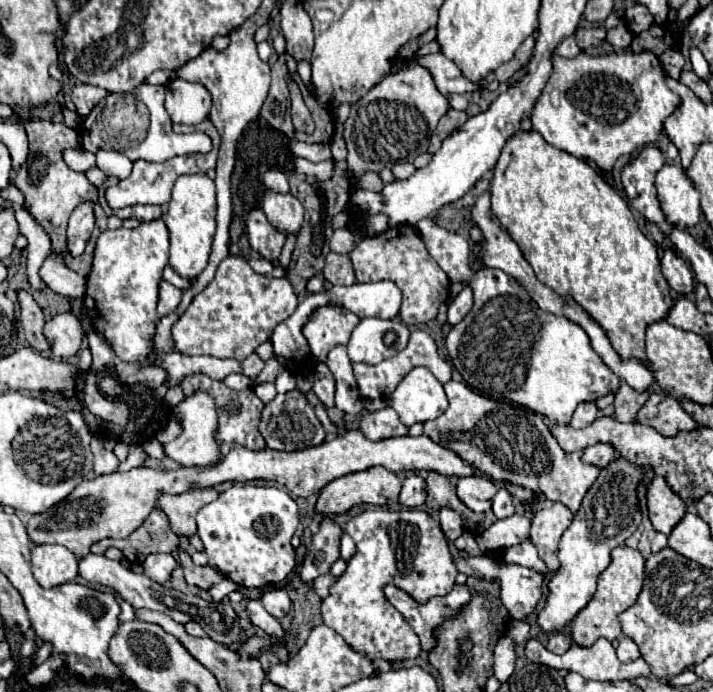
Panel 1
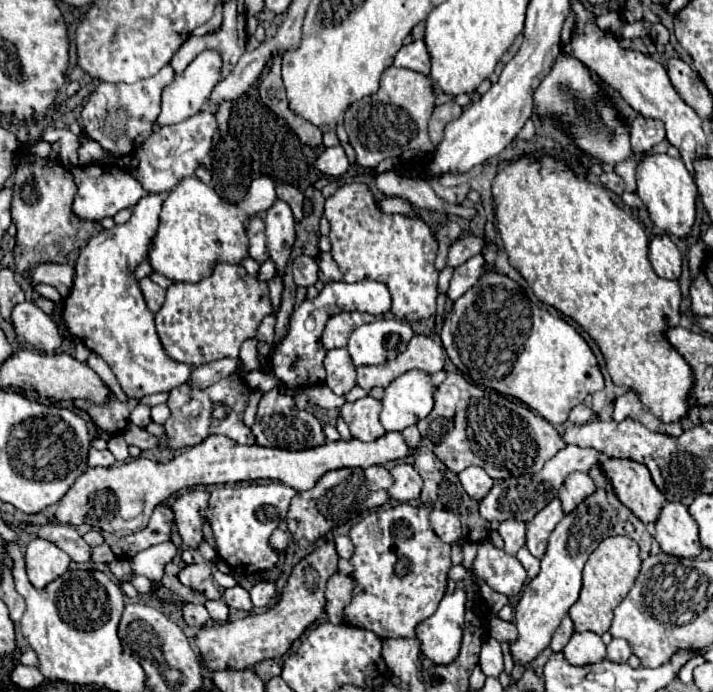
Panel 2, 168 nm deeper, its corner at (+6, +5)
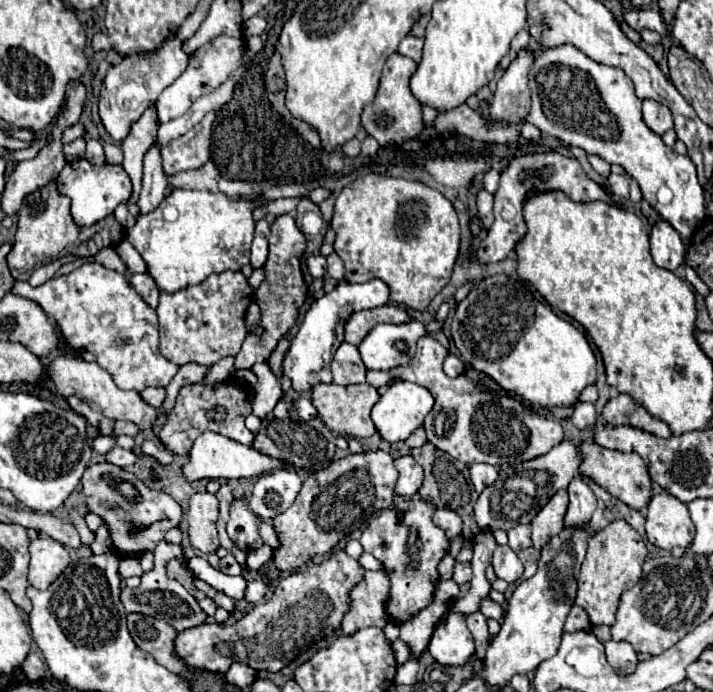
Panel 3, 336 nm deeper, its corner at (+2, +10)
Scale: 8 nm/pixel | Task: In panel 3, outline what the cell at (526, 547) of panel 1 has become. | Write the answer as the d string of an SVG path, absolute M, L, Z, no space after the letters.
M530 547L530 549L524 549L522 553L518 553L518 557L520 557L520 561L526 567L522 579L530 579L536 573L536 565L538 565L538 559L540 559L540 551L536 551L534 547Z

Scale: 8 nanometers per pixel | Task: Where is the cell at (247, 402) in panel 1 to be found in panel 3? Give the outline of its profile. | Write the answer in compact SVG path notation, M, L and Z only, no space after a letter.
M222 381L222 383L214 383L214 385L186 385L180 389L176 407L174 407L172 415L168 417L168 423L158 433L158 439L168 451L172 451L180 457L188 455L196 437L204 431L216 431L238 443L252 445L254 433L248 431L244 425L244 419L248 413L252 413L248 391L238 381Z

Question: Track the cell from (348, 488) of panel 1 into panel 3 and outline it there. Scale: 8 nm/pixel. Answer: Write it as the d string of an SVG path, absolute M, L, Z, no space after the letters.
M384 451L356 453L332 461L326 469L312 473L294 505L274 517L274 529L282 541L282 547L274 551L274 563L280 571L292 571L312 559L312 555L324 555L342 537L362 529L366 521L380 509L392 507L394 485L398 471L394 461Z

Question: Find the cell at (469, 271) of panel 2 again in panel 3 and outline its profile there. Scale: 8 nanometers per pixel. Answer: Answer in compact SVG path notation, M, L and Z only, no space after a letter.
M556 151L534 153L534 155L524 155L524 157L512 159L510 167L500 177L498 193L494 195L496 221L490 227L490 231L486 233L484 241L474 251L474 257L478 259L478 263L486 265L486 263L496 263L496 261L506 259L508 253L514 249L514 245L524 237L526 223L522 219L522 203L530 191L556 191L556 189L570 195L572 201L606 201L606 203L612 203L608 193L604 191L604 187L590 181L576 159L564 157Z

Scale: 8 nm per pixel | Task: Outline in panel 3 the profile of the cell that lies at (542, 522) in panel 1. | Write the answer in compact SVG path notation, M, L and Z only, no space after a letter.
M558 491L546 507L532 519L532 545L540 551L554 535L564 529L564 515L568 507L566 491Z

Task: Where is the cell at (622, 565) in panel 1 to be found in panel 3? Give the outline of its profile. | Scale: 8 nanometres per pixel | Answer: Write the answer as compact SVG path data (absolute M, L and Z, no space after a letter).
M622 519L612 521L608 527L600 529L594 537L590 537L588 553L578 575L576 605L586 609L588 619L594 627L614 623L614 613L618 609L622 593L634 587L642 575L646 553L648 551L646 551L644 539Z

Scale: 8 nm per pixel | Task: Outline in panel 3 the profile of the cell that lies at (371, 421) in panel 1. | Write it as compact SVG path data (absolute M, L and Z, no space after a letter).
M358 383L358 385L316 385L312 387L312 403L318 409L320 419L326 423L326 427L334 433L334 435L350 435L350 437L372 437L376 433L376 427L370 419L370 411L372 407L378 403L380 395L378 391L368 385L368 383Z

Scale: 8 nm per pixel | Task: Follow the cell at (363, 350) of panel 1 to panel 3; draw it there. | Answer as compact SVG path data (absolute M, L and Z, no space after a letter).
M420 321L378 323L358 345L360 357L366 369L392 369L416 353L416 341L424 335L432 333Z

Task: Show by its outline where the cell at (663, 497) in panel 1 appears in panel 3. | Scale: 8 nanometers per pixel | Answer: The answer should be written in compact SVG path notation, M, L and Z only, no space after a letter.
M586 441L580 445L580 449L584 455L584 461L580 465L582 475L596 481L602 489L606 489L608 493L612 493L614 497L618 497L620 501L624 501L636 511L642 511L648 507L652 499L652 491L654 491L654 481L650 481L650 473L646 473L646 463L642 461L642 457L638 457L636 453L612 451L612 449L600 447L596 443L586 443Z

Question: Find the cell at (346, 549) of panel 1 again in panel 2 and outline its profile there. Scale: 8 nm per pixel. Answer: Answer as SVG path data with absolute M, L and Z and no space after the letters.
M336 536L336 550L338 550L338 556L340 558L346 558L346 560L350 560L352 558L352 554L354 554L354 544L350 542L350 538L348 536Z

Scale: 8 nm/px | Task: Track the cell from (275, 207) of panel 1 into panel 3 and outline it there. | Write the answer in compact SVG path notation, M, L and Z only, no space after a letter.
M288 213L278 215L270 229L272 229L272 235L268 239L270 241L270 255L268 255L268 261L264 265L266 279L256 291L256 301L258 301L260 311L262 311L262 335L256 331L256 333L246 337L240 353L236 355L236 363L234 363L236 371L252 369L254 363L268 361L268 357L274 351L280 337L286 335L286 331L294 325L296 315L298 315L298 307L306 299L306 283L302 277L302 269L300 269L300 257L306 249L306 239L304 239L302 231L296 227L294 217Z

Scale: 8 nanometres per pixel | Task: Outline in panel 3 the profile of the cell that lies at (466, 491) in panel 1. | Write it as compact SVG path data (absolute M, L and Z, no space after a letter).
M474 463L470 465L470 479L472 479L472 485L478 493L484 491L484 487L492 485L496 479L498 479L498 471L494 465L488 465L488 463Z

